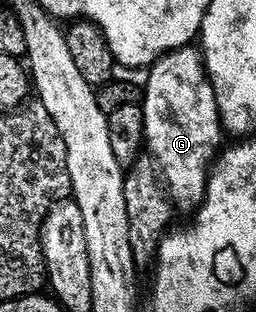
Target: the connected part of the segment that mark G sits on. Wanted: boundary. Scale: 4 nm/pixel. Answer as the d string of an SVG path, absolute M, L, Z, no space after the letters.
M183 44L180 48L162 54L147 69L148 77L142 80L142 107L144 109L144 143L147 155L156 161L168 199L177 209L195 210L204 200L209 171L221 151L222 125L214 86L204 69L204 57L199 47Z

